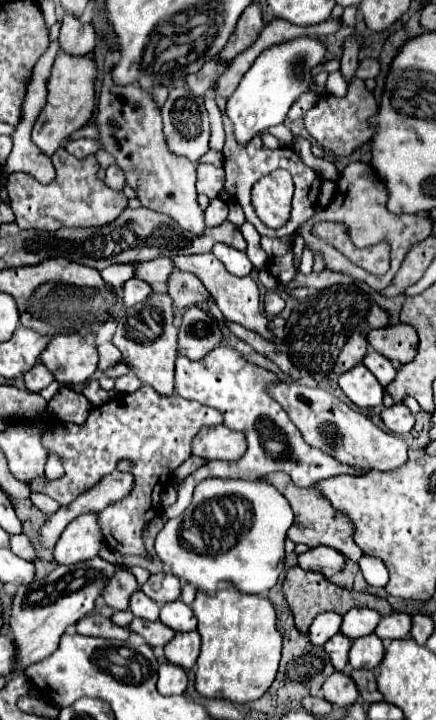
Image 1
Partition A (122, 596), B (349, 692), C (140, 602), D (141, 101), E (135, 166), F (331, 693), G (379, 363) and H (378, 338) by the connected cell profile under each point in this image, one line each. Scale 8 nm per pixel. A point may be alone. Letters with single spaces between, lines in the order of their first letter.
A
B F
C
D E
G
H

